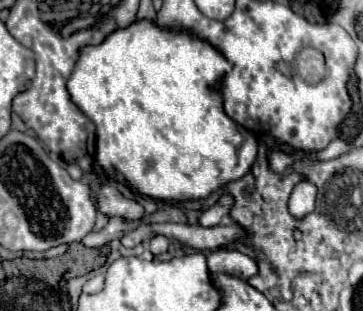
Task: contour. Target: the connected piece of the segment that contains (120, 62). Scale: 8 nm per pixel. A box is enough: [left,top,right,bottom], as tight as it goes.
[68,21,258,201]

